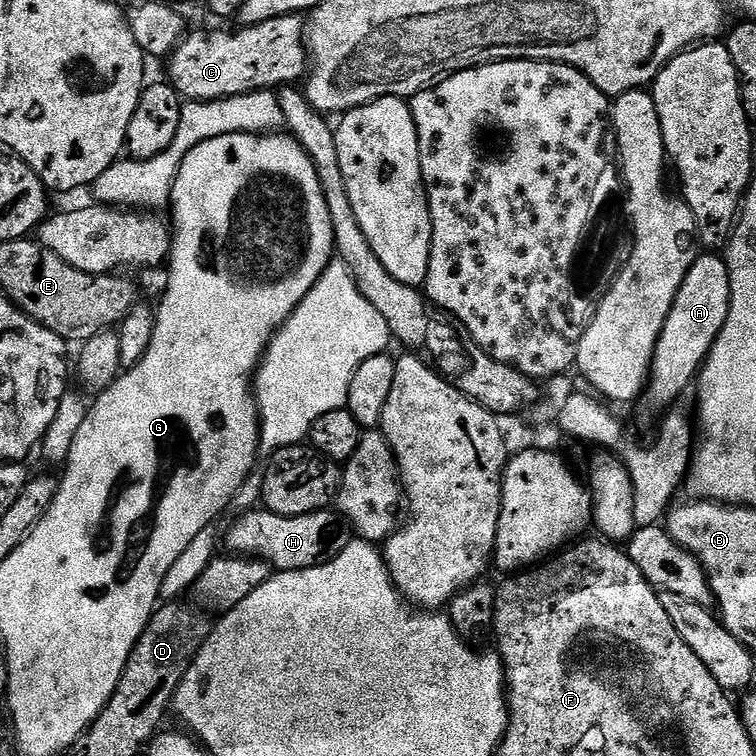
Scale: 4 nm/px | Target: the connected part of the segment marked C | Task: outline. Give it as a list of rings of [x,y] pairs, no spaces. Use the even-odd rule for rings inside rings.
[[[293,14],[290,16],[279,16],[270,22],[262,22],[261,24],[253,24],[251,26],[244,26],[239,29],[241,32],[232,32],[227,36],[224,32],[196,32],[185,35],[184,39],[180,41],[176,51],[172,53],[168,64],[168,76],[172,87],[174,87],[185,101],[190,100],[221,100],[227,96],[241,96],[247,92],[259,92],[261,90],[276,90],[281,86],[292,86],[297,83],[296,79],[300,75],[303,77],[310,68],[310,53],[306,47],[306,20],[303,15]]]

